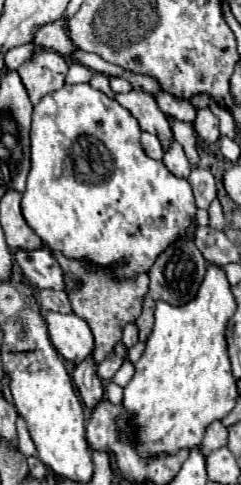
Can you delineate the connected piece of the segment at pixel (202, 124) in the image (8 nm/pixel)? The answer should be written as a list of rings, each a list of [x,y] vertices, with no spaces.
[[[200,108],[198,116],[194,120],[194,130],[196,136],[204,142],[204,144],[214,144],[220,138],[218,132],[218,118],[208,110],[208,108]]]

